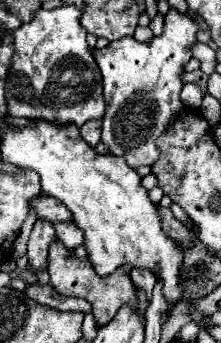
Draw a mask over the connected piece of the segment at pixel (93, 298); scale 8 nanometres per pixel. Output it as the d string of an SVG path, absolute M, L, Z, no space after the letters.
M52 243L50 247L50 257L48 257L48 273L50 273L50 283L52 287L60 293L60 295L68 295L68 297L84 297L90 305L92 305L92 315L98 327L110 323L114 319L114 315L118 313L118 309L122 305L130 305L136 309L136 287L132 283L132 279L128 281L128 273L124 269L116 271L116 275L108 275L108 279L100 279L96 275L96 271L92 271L92 263L88 263L88 259L74 259L70 255L70 251L60 243Z

